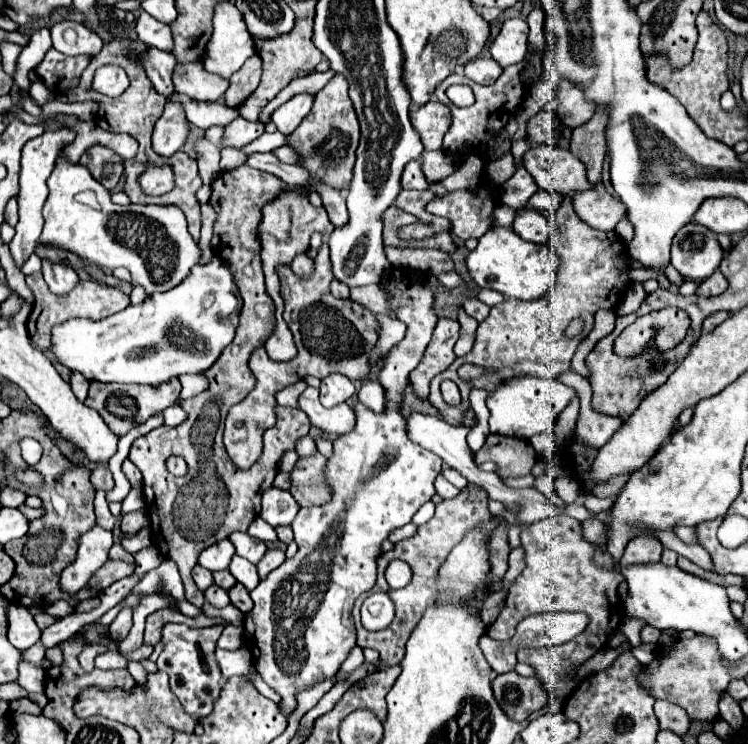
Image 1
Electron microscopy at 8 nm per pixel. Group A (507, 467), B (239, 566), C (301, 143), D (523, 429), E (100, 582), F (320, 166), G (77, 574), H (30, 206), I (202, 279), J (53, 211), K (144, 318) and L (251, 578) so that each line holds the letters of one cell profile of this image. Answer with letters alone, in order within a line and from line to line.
A
B L
C F
D
E
G
H
I K
J

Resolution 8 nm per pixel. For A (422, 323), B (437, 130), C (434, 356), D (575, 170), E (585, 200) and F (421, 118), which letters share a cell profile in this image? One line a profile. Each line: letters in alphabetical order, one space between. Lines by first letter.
A
B F
C
D
E

